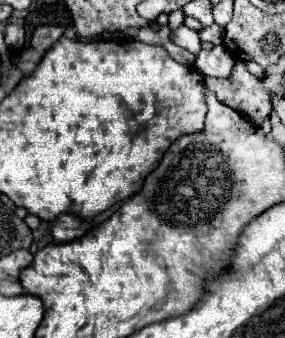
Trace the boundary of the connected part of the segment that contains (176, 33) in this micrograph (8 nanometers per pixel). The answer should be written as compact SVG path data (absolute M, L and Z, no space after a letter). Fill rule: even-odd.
M180 25L178 29L172 31L172 41L184 49L188 49L190 53L194 53L195 56L201 51L201 41L198 37L198 31L192 31L188 29L186 25Z

